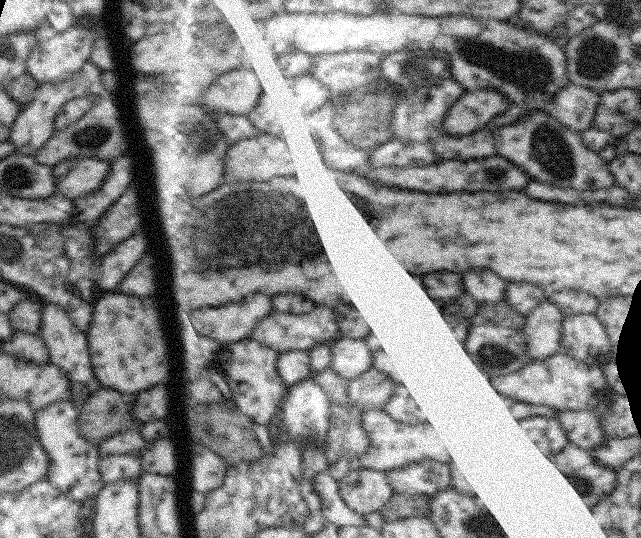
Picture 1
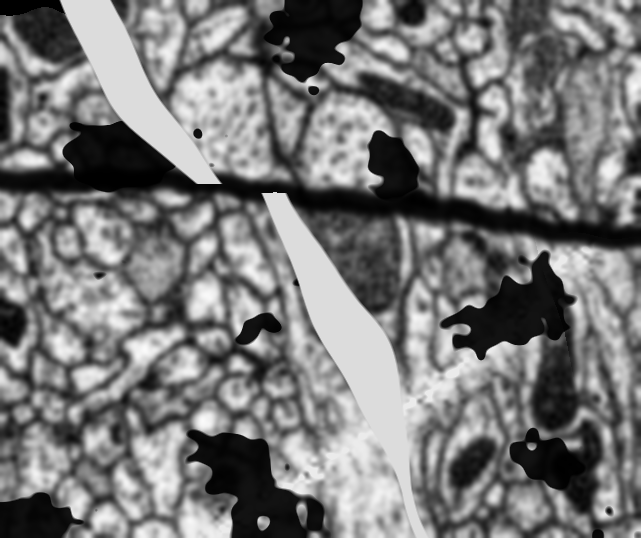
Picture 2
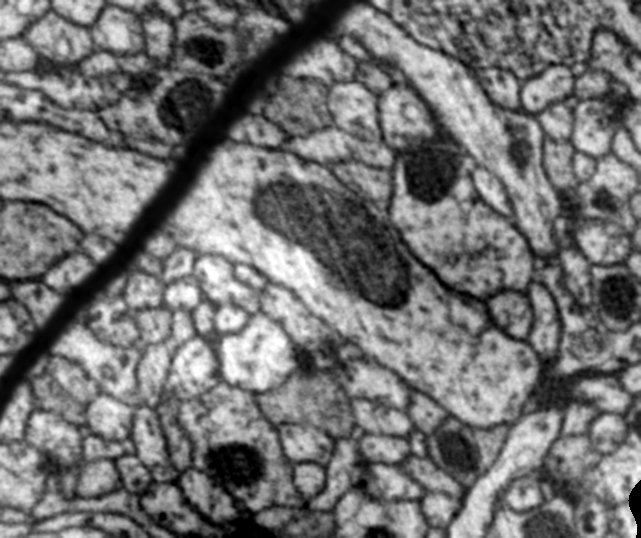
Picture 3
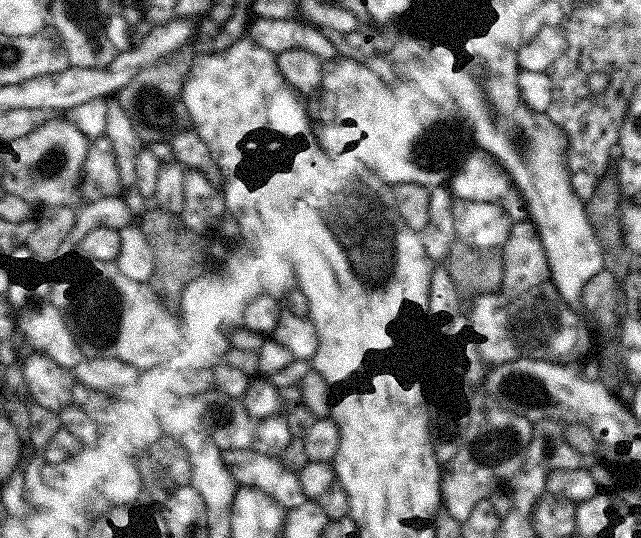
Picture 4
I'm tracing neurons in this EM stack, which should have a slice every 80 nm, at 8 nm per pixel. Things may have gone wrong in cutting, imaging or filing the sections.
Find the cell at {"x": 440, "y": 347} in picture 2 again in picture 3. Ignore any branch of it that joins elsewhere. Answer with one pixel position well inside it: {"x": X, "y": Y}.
{"x": 257, "y": 130}

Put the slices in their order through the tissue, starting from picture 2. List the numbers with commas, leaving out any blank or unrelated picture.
2, 1, 3, 4

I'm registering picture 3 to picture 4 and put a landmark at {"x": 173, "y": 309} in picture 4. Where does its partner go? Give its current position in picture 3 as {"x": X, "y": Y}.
{"x": 252, "y": 388}

